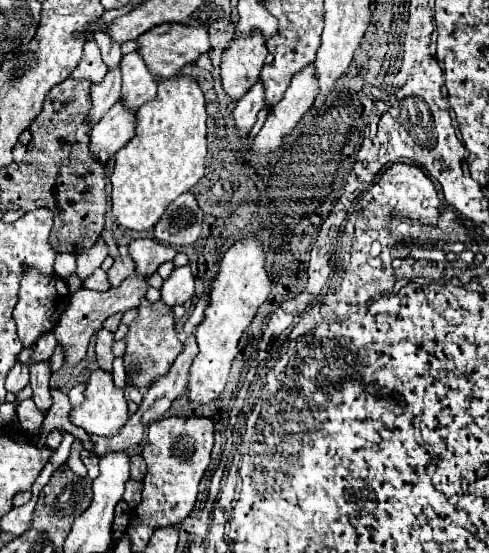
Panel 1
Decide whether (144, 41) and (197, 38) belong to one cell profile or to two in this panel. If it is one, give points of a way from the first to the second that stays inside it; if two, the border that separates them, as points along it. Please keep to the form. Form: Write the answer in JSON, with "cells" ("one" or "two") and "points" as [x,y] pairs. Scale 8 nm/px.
{"cells":"one","points":[[183,42]]}

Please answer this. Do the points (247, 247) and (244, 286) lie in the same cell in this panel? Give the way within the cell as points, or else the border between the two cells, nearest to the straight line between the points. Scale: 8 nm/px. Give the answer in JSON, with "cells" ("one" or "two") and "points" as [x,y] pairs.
{"cells":"one","points":[[241,268]]}

